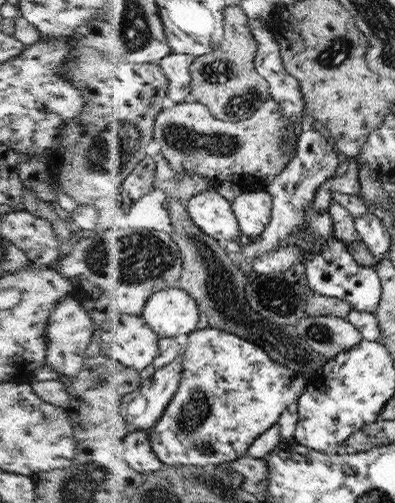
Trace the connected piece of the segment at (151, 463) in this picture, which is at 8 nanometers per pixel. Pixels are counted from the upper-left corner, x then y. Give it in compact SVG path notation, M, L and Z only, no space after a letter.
M152 429L139 430L127 436L124 442L126 461L145 475L164 470L165 464L152 445Z

